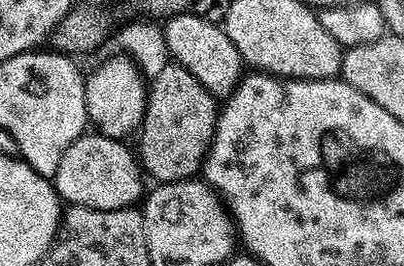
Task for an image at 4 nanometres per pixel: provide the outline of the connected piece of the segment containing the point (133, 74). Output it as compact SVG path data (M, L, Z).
M116 55L86 77L85 100L90 125L98 133L123 140L143 123L144 108L147 106L147 86L134 62L126 56Z

